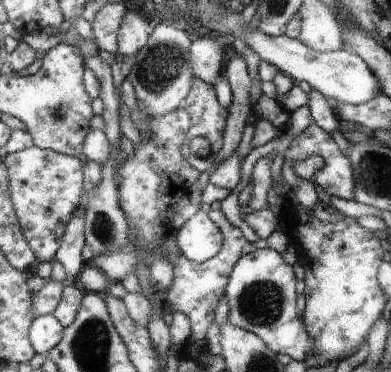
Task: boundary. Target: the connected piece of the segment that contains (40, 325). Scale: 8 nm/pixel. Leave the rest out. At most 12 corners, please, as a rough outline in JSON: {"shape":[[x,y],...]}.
{"shape":[[52,314],[38,316],[29,328],[36,354],[46,355],[63,336]]}

